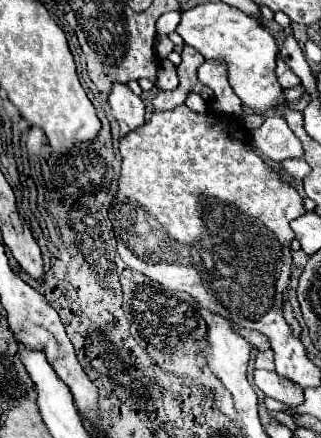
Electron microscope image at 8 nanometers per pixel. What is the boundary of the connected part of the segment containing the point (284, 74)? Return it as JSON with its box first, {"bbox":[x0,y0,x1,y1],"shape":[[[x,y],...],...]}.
{"bbox":[277,59,301,89],"shape":[[[283,59],[277,61],[277,81],[283,89],[291,89],[291,87],[301,85],[301,79],[291,71],[291,67]]]}

